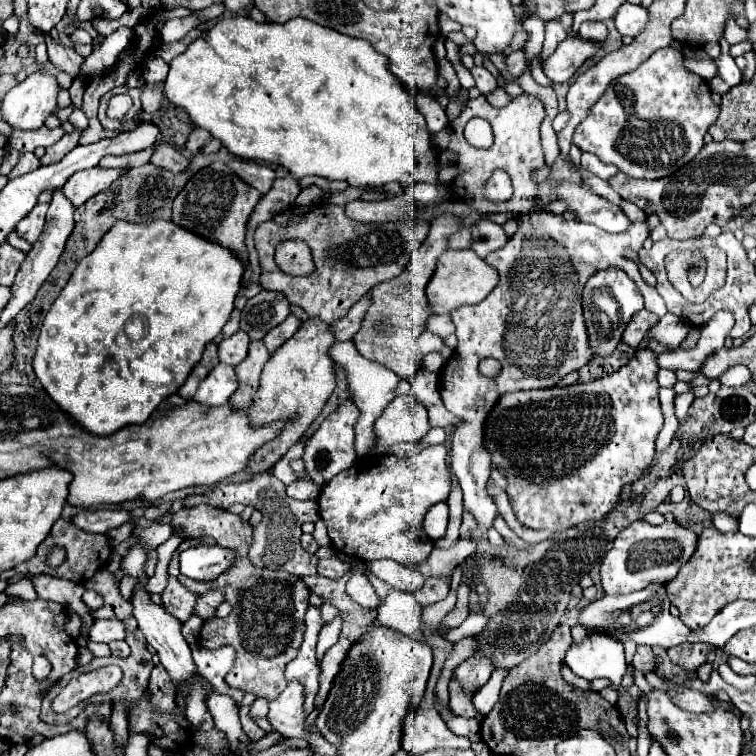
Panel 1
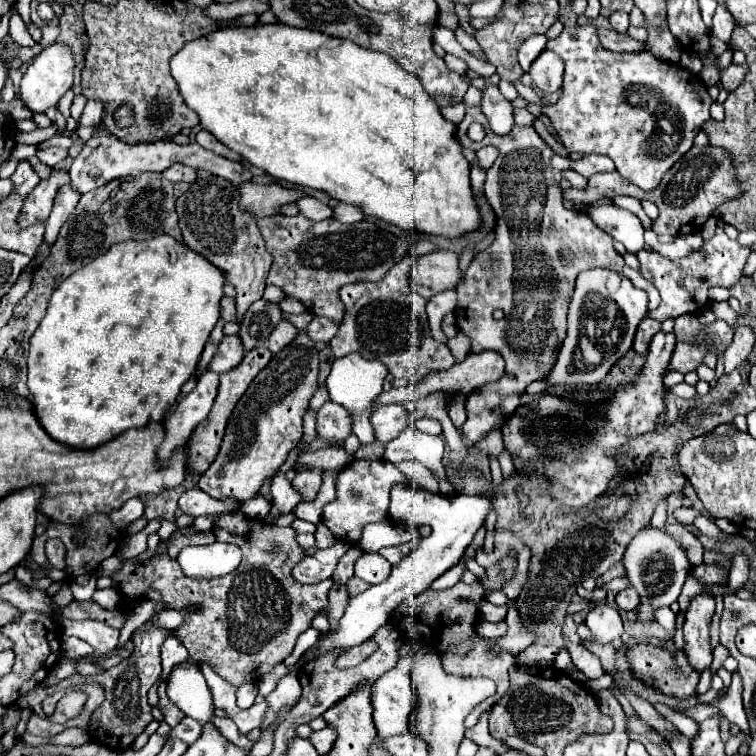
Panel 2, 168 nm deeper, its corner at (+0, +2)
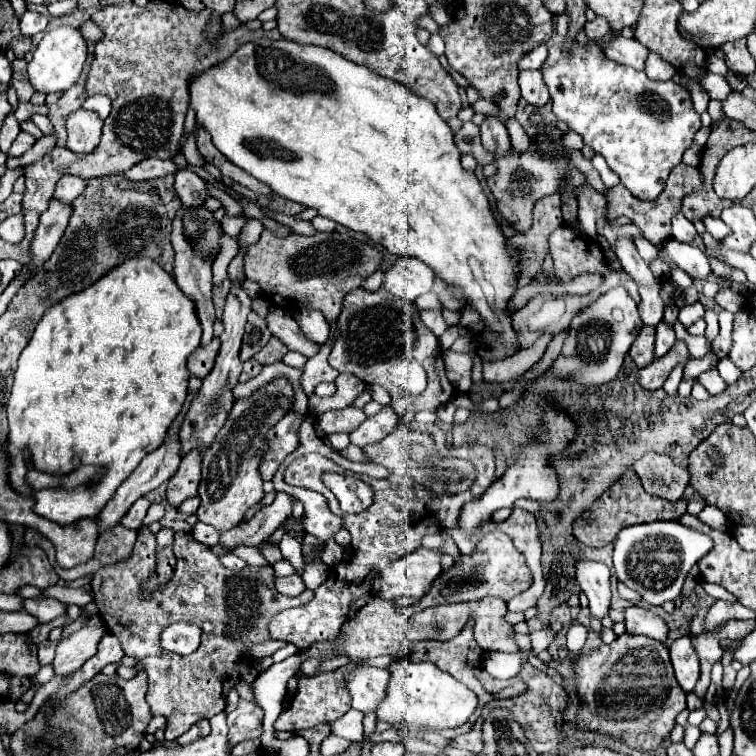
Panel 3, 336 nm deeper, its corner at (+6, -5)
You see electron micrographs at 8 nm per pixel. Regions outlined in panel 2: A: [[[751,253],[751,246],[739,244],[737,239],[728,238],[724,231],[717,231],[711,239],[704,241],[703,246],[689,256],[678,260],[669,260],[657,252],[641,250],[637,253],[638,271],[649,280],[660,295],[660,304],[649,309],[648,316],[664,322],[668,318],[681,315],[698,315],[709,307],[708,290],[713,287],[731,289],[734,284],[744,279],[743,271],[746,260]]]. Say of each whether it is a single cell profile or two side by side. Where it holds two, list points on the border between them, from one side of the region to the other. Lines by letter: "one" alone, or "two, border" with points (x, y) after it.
A: one

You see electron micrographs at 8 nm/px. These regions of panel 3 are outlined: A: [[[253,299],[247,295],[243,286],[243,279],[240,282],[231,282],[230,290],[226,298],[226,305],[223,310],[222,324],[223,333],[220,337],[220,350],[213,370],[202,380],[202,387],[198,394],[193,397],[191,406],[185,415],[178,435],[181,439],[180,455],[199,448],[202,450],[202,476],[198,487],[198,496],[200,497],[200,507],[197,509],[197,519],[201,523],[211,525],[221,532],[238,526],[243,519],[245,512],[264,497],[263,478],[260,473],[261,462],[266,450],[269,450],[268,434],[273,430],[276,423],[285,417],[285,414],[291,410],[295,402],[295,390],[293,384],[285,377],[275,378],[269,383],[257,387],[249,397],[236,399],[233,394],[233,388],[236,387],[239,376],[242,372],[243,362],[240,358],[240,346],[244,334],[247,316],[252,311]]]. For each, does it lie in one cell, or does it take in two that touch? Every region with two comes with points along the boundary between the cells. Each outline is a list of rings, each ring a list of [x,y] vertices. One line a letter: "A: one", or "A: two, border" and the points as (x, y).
A: two, border (236, 399), (214, 435), (212, 442), (203, 451)

